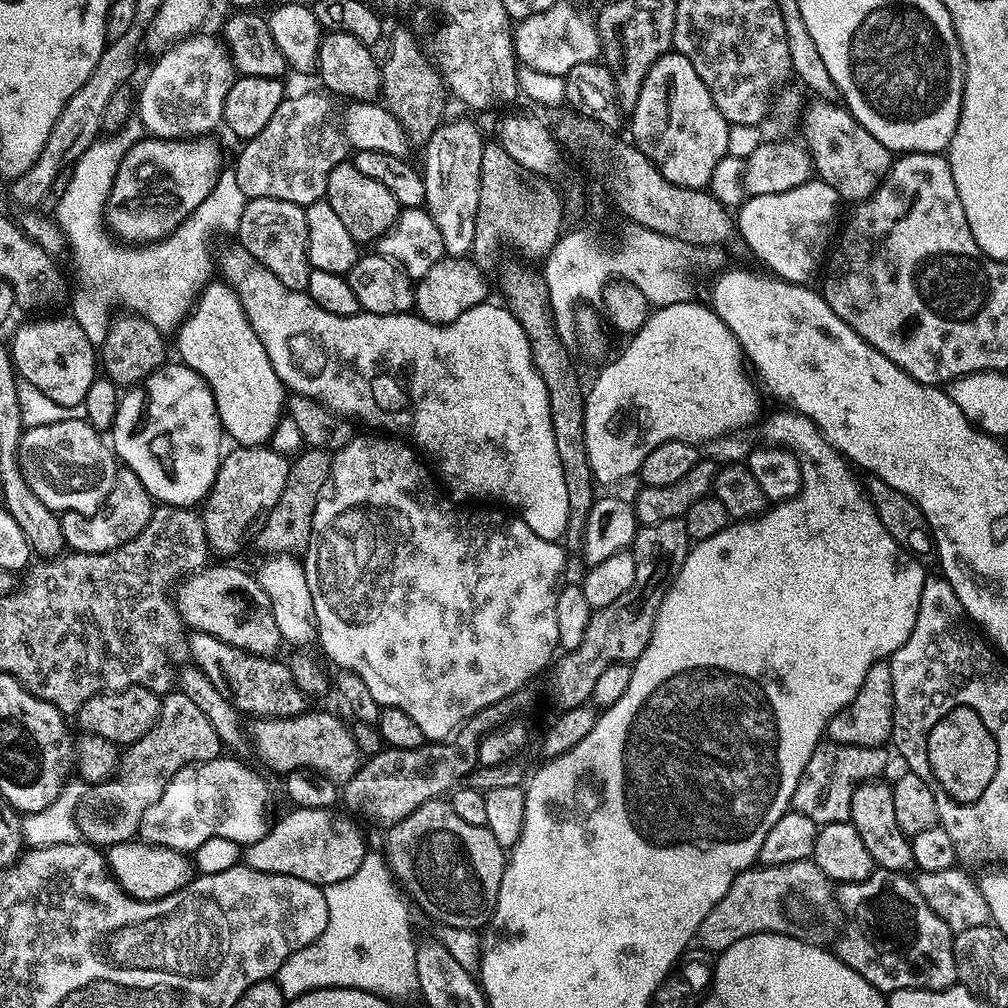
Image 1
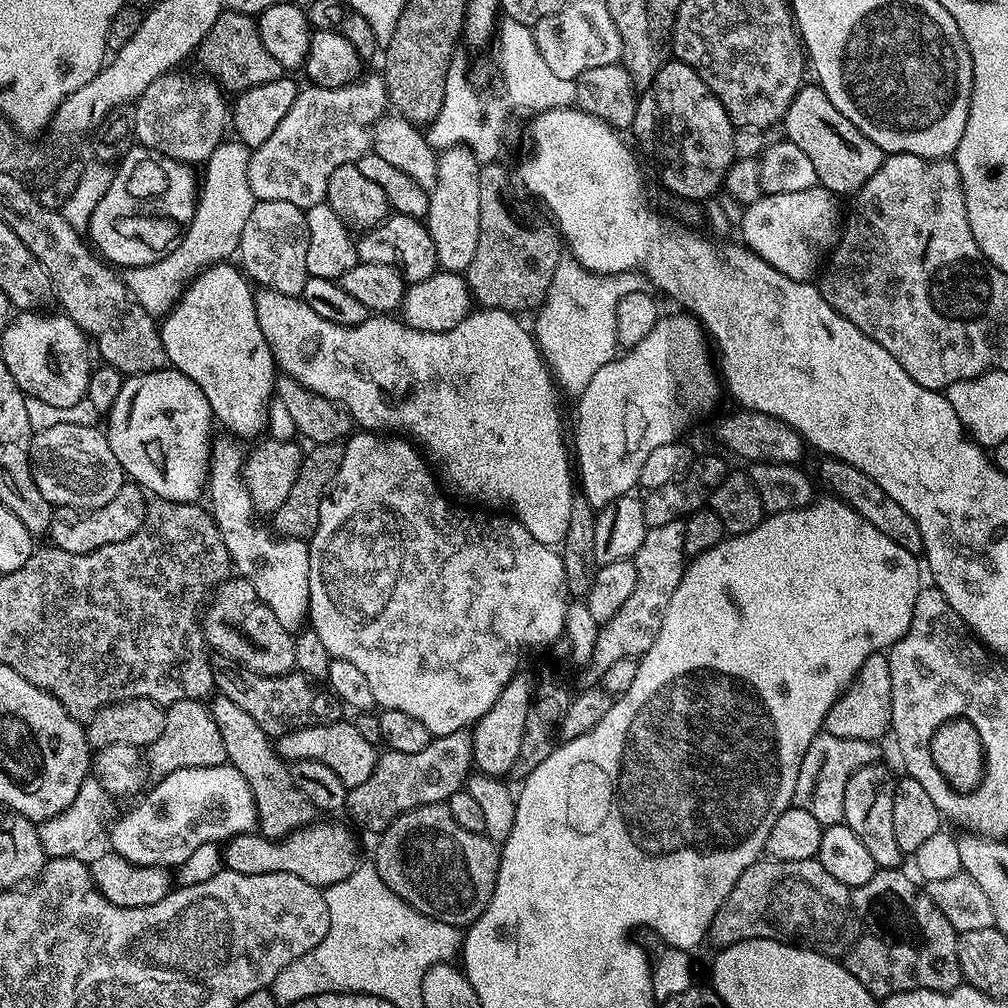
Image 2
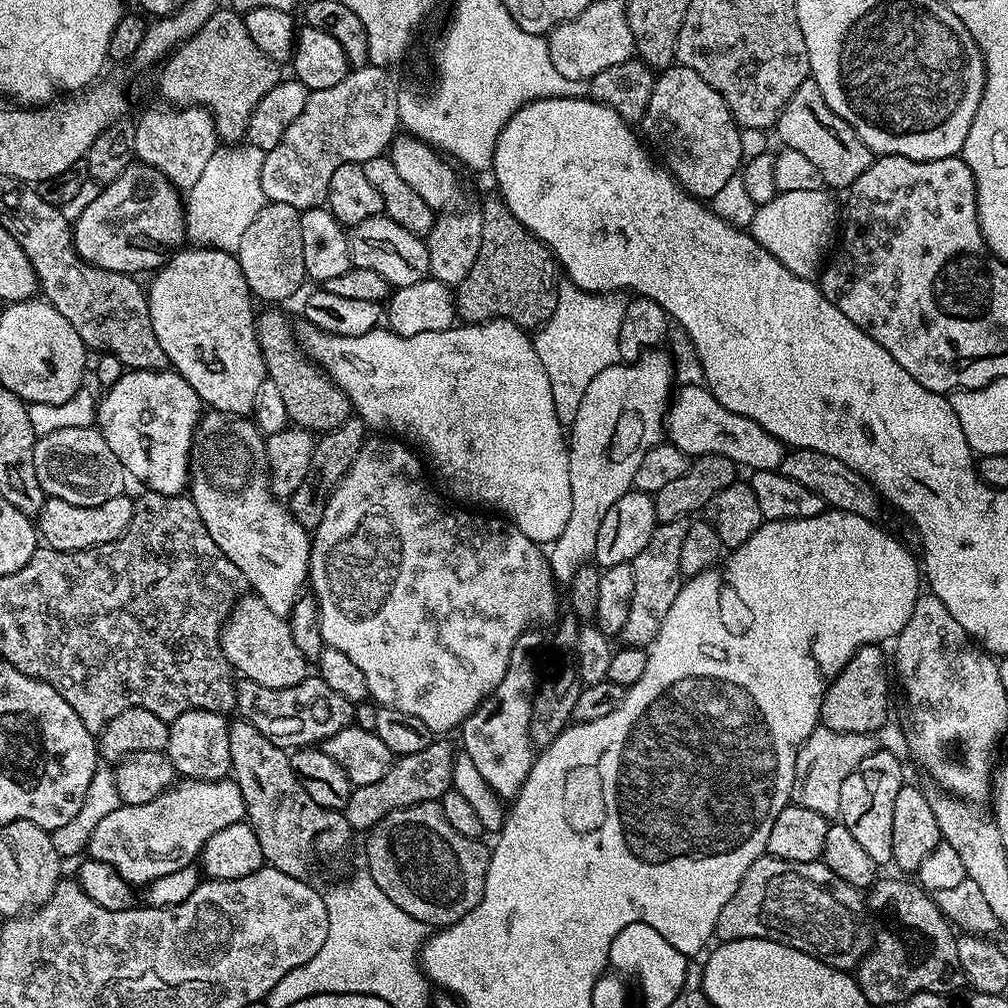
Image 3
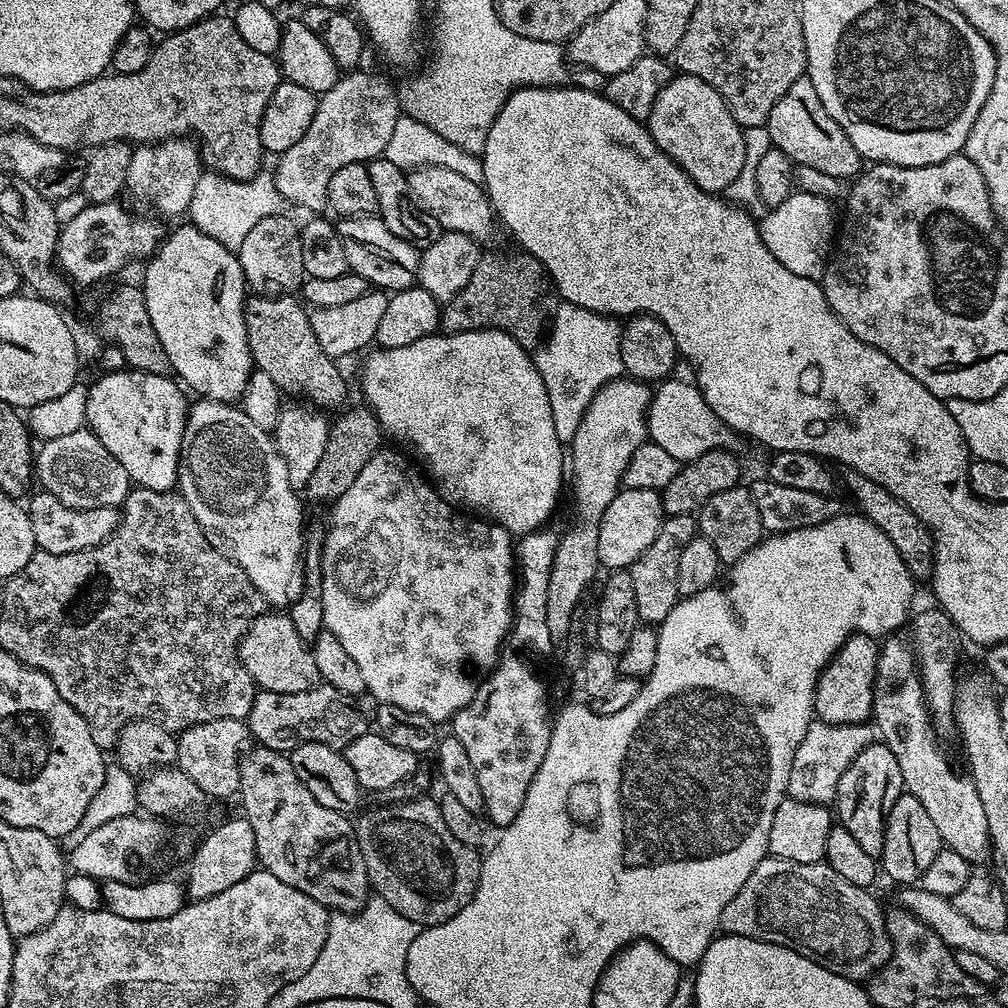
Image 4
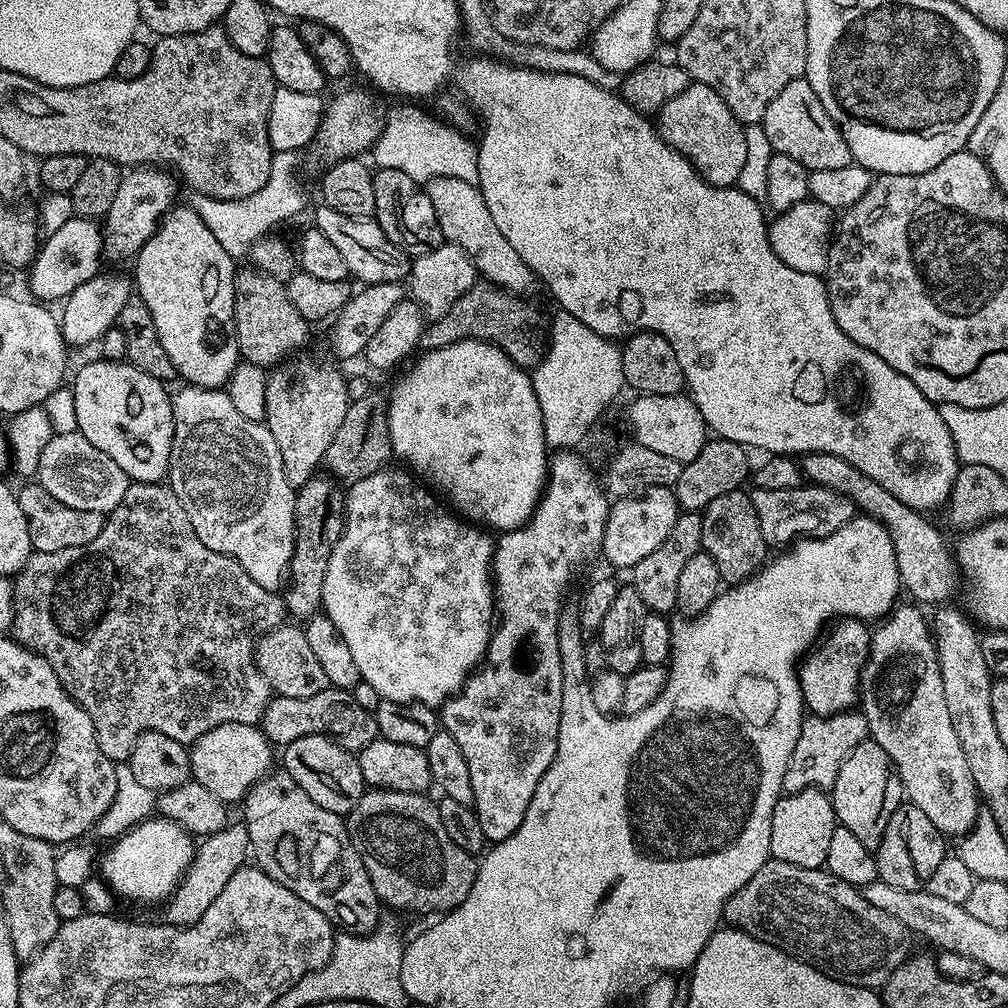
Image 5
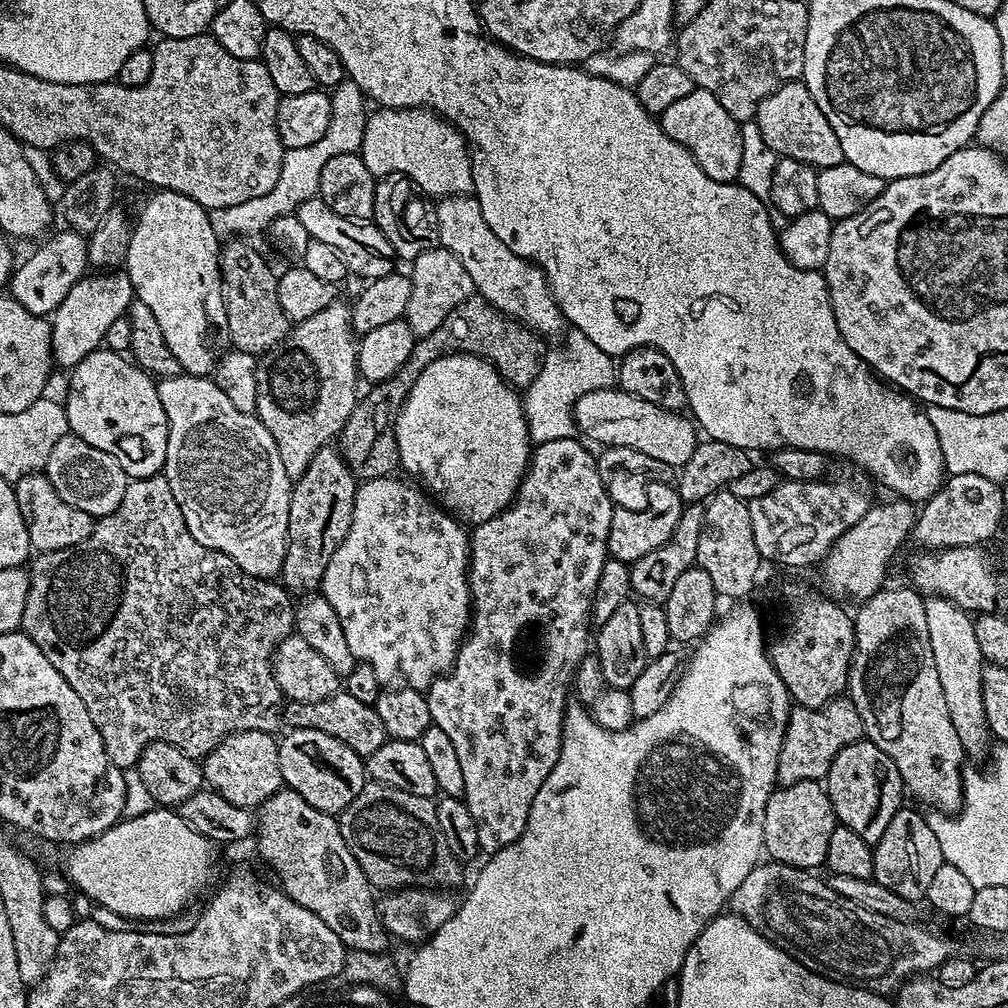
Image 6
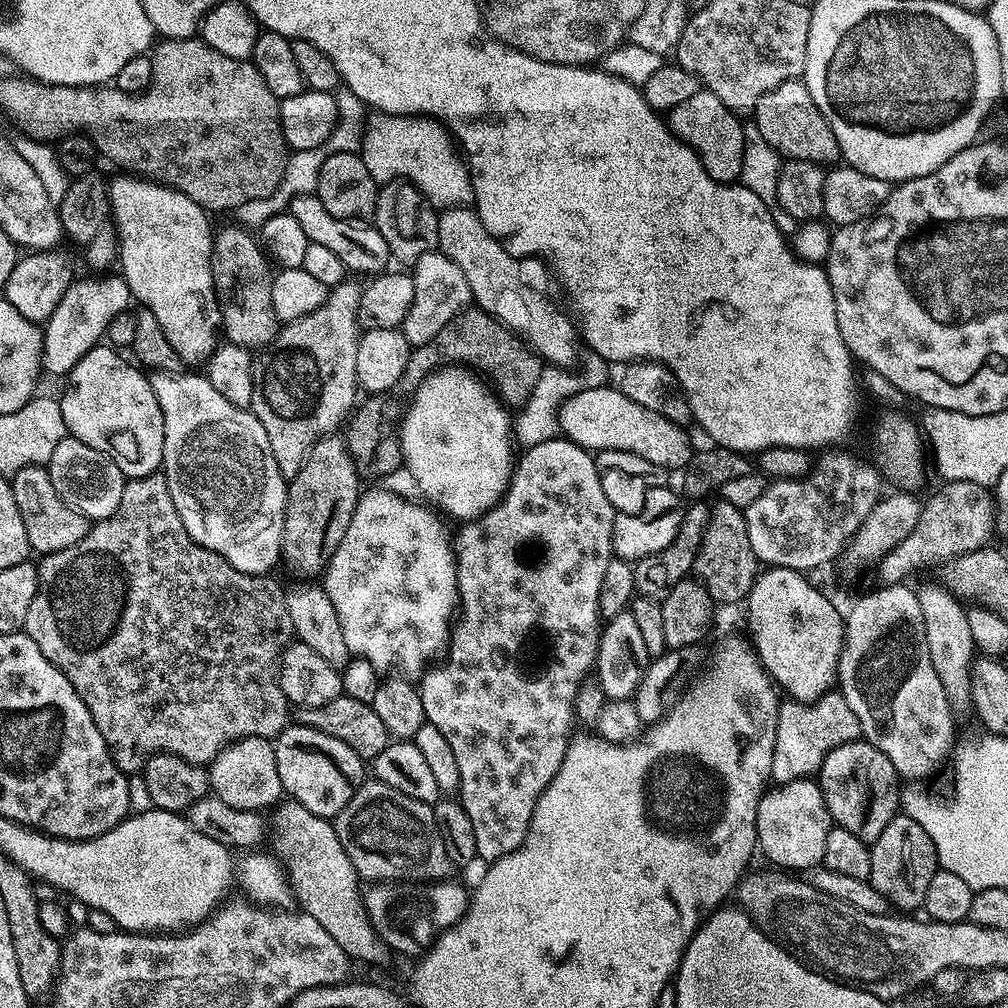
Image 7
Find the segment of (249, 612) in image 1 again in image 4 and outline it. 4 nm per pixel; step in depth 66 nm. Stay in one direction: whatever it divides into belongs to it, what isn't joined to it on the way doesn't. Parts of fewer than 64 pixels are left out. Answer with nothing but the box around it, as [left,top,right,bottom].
[239,610,321,694]

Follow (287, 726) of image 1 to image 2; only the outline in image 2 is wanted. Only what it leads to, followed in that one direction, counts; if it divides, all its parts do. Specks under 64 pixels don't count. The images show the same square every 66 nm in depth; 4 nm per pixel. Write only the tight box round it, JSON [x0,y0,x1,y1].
[275,719,378,789]

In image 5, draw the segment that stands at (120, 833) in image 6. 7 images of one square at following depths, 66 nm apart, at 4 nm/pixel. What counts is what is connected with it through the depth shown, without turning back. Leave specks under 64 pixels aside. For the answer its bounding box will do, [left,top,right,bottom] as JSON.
[98,818,194,904]

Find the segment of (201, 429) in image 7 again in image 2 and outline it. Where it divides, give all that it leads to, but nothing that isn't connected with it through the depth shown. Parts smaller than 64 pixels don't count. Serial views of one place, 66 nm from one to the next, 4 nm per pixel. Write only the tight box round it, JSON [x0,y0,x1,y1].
[206,435,310,629]

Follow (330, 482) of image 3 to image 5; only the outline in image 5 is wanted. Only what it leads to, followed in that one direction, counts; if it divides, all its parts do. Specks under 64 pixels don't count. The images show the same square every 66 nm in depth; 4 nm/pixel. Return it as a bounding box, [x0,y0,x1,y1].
[323,392,392,486]

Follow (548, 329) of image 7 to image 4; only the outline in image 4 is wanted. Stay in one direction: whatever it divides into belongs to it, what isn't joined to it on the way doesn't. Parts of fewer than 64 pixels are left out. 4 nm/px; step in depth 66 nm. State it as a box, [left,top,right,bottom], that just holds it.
[408,166,498,242]

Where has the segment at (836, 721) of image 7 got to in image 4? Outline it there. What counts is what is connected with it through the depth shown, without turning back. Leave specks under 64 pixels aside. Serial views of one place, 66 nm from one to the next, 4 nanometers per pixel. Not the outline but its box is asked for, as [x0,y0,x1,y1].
[787,719,878,805]

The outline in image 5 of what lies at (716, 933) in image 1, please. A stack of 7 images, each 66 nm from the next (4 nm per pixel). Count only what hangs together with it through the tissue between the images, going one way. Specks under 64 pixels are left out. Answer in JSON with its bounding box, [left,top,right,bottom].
[723,858,913,990]

